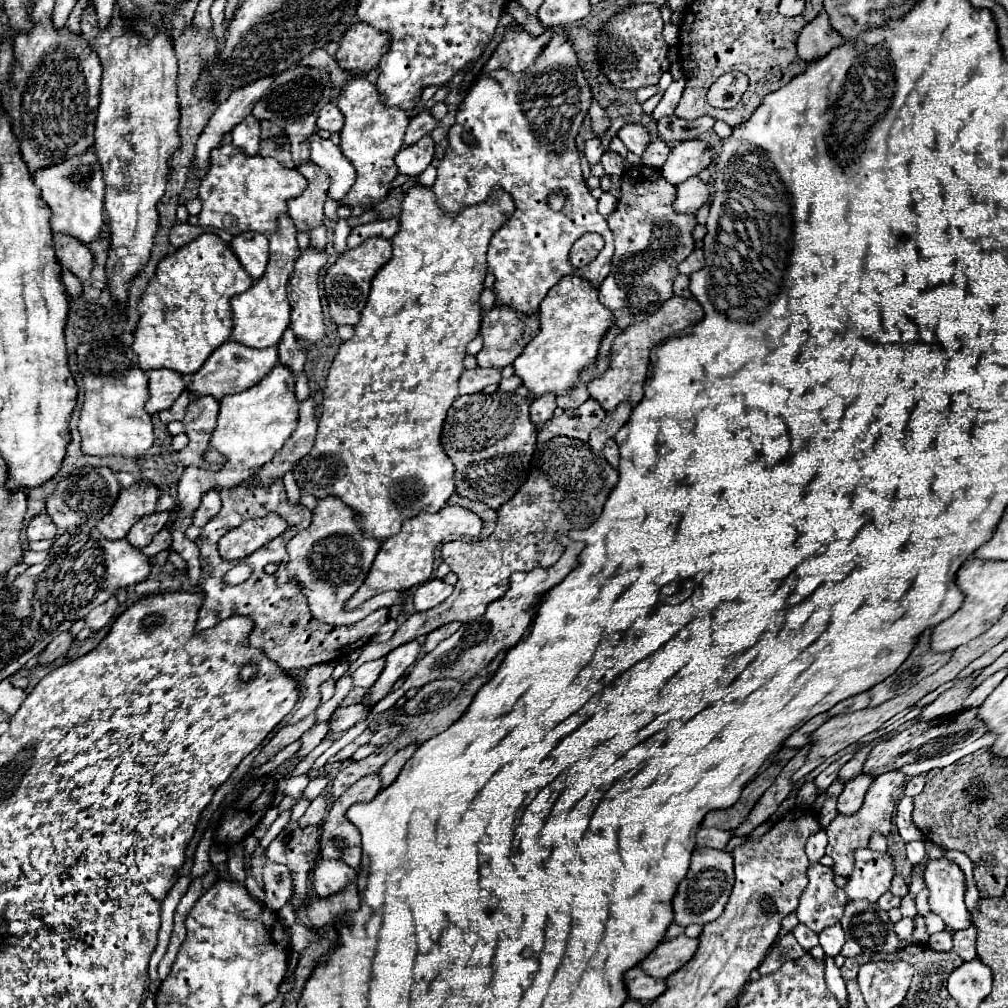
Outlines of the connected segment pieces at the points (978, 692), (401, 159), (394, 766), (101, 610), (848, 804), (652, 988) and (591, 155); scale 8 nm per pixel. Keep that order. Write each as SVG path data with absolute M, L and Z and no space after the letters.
M987 679L979 685L979 687L975 687L973 691L971 691L971 695L963 701L963 707L979 707L985 699L987 699L987 695L989 695L991 691L989 691L989 687L987 687Z
M425 135L421 141L413 143L411 147L403 147L397 157L397 169L399 173L405 173L409 177L417 177L421 171L425 171L429 167L433 159L433 139L431 135Z
M409 745L409 747L405 747L405 749L397 751L397 753L391 757L391 761L385 763L385 767L379 771L379 775L381 775L381 787L383 787L383 789L389 787L389 785L397 779L397 775L401 773L403 765L407 763L407 759L411 759L411 755L415 753L415 749L417 749L417 745Z
M111 597L107 603L99 605L97 609L93 609L93 611L85 617L87 627L89 627L91 631L101 631L101 629L109 623L109 619L115 615L117 607L119 607L119 605L117 605L117 599L115 599L115 597Z
M861 773L861 775L853 777L851 781L847 781L841 795L839 795L839 799L837 799L837 811L847 813L847 815L855 813L861 807L863 797L865 797L871 781L873 781L873 777L869 777L865 773Z
M639 967L629 969L625 973L623 981L625 981L629 997L637 999L641 1003L651 1003L653 999L657 999L665 991L665 981L659 981L659 979L645 975Z
M593 137L593 139L587 139L583 143L583 151L585 151L585 157L587 161L593 165L593 163L599 163L601 155L603 155L603 147L601 147L601 141L599 137Z

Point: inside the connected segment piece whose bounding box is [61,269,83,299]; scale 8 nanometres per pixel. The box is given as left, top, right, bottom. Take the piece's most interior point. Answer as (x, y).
(72, 284)

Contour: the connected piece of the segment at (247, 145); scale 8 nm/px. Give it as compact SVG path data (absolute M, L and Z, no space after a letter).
M249 115L245 117L245 121L241 121L231 129L231 139L233 139L233 145L239 147L243 153L255 155L259 149L259 133L261 133L259 121Z

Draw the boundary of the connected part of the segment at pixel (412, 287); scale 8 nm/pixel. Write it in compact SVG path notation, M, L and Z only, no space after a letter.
M413 185L405 193L405 199L401 201L399 209L401 209L399 231L391 239L393 257L375 273L375 277L371 281L371 293L367 297L367 305L361 311L359 323L355 325L355 335L349 341L341 343L341 347L339 347L339 351L331 363L331 369L327 375L327 387L323 389L323 411L319 415L319 427L317 427L317 437L315 437L315 447L313 447L315 453L303 457L293 469L293 475L295 475L301 491L307 491L307 493L315 495L317 499L323 499L327 495L339 497L347 507L351 507L355 511L355 523L359 525L363 535L377 539L377 541L385 541L385 539L397 535L401 529L401 523L409 517L415 517L419 513L437 513L455 491L455 483L453 483L453 469L455 467L441 447L441 441L439 441L441 439L441 427L443 427L443 419L447 415L447 409L451 407L451 403L459 395L457 381L463 373L463 357L467 353L465 347L479 333L479 325L481 325L481 317L483 317L481 307L479 307L479 295L483 291L483 279L487 275L485 255L487 255L489 239L511 217L515 205L513 205L511 195L507 195L503 189L493 189L487 201L473 205L473 207L467 207L461 213L451 217L451 215L443 215L437 209L435 195L431 189L421 187L421 185Z

